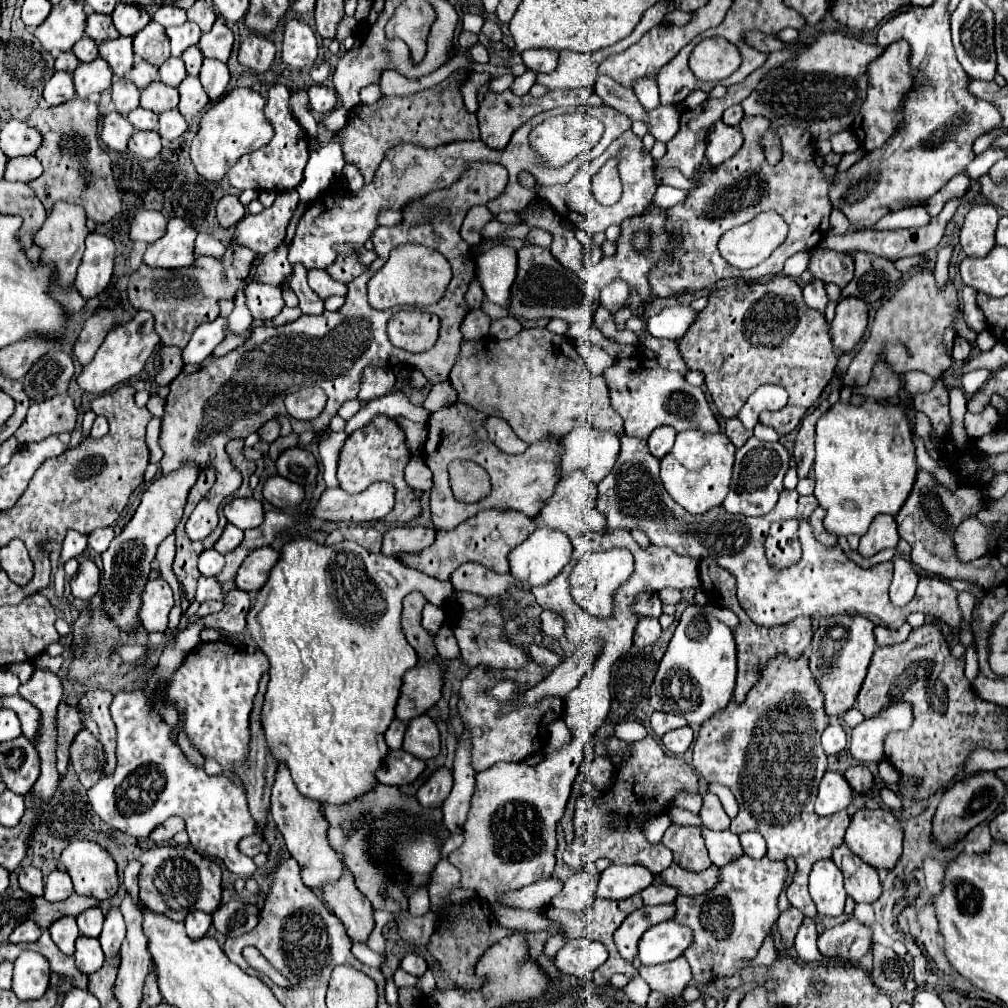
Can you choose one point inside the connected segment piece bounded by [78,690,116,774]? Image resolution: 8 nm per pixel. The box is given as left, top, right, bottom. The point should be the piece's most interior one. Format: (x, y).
(93, 704)

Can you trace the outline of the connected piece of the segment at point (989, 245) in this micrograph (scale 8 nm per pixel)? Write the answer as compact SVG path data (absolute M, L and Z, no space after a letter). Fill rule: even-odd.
M976 204L964 220L960 230L960 246L966 256L982 258L994 248L994 232L998 212L992 204Z

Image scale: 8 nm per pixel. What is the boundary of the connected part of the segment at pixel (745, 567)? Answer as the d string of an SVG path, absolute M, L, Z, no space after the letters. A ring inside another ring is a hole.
M626 434L620 440L622 450L612 472L598 484L596 510L606 516L608 532L616 528L640 528L646 532L652 544L670 546L674 552L694 556L696 560L712 558L720 562L724 570L734 574L738 584L740 606L754 620L754 624L772 628L792 622L798 616L818 620L822 616L832 614L860 614L870 618L876 626L896 630L906 622L908 614L922 612L948 626L960 626L962 616L956 604L956 590L950 584L942 582L938 576L922 576L912 602L906 608L894 608L888 598L892 562L882 562L874 568L862 570L846 558L840 546L822 548L822 544L814 540L810 524L806 524L806 516L810 516L810 512L818 506L816 496L800 496L796 490L782 490L778 504L772 508L772 512L760 518L728 514L722 506L702 516L690 516L682 512L682 508L674 504L670 496L666 496L666 490L662 488L658 476L660 460L650 454L646 440L638 440ZM788 518L800 520L800 544L804 546L804 550L796 566L778 570L772 568L766 560L764 540L768 536L768 528L772 522Z

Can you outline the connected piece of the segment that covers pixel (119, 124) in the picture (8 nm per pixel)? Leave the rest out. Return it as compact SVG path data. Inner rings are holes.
M116 110L104 116L100 138L110 150L124 152L132 134L134 134L134 128L130 128L130 122L124 116L120 116Z

